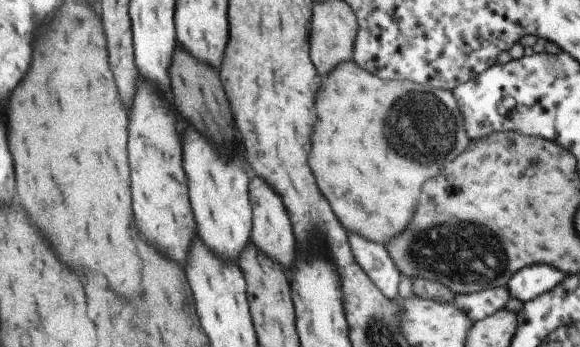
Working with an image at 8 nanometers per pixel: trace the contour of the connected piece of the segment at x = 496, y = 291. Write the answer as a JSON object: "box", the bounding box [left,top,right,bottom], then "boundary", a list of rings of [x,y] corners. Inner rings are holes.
{"box":[451,287,509,322],"boundary":[[[494,287],[475,293],[457,294],[451,304],[475,322],[497,310],[505,309],[509,298],[505,287]]]}

